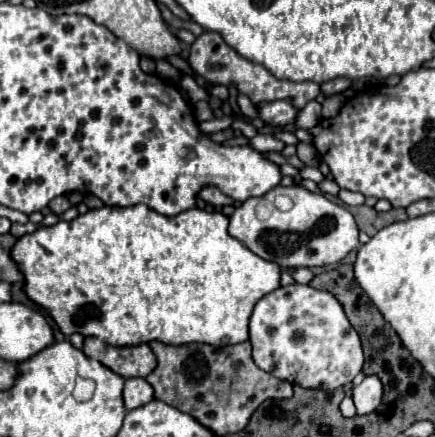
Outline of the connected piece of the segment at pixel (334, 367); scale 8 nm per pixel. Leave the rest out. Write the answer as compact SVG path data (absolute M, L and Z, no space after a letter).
M292 284L282 286L270 294L266 294L252 312L250 318L250 342L252 342L252 358L258 368L264 372L298 384L302 388L324 388L334 390L346 386L354 380L354 376L362 370L364 356L358 332L348 322L342 304L326 290L316 290L308 284Z

